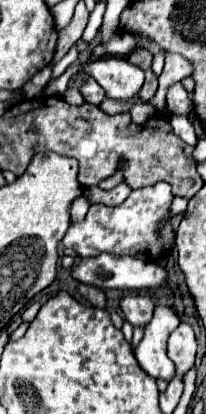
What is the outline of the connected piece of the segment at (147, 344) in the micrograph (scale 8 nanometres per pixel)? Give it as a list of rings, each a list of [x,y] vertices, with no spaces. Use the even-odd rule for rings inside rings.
[[[157,305],[153,319],[145,325],[143,339],[133,349],[143,371],[155,379],[171,381],[171,377],[175,375],[173,361],[167,357],[167,339],[179,323],[181,321],[171,307]]]

